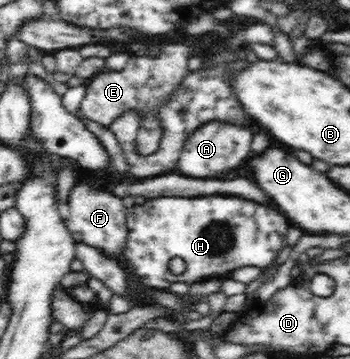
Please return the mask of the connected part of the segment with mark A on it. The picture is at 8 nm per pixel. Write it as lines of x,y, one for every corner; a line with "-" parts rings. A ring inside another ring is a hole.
212,119
202,123
183,142
184,146
178,160
178,170
184,176
192,178
214,178
224,174
226,170
232,170
244,162
249,155
252,142
256,134
248,126
238,125
236,122
220,121

